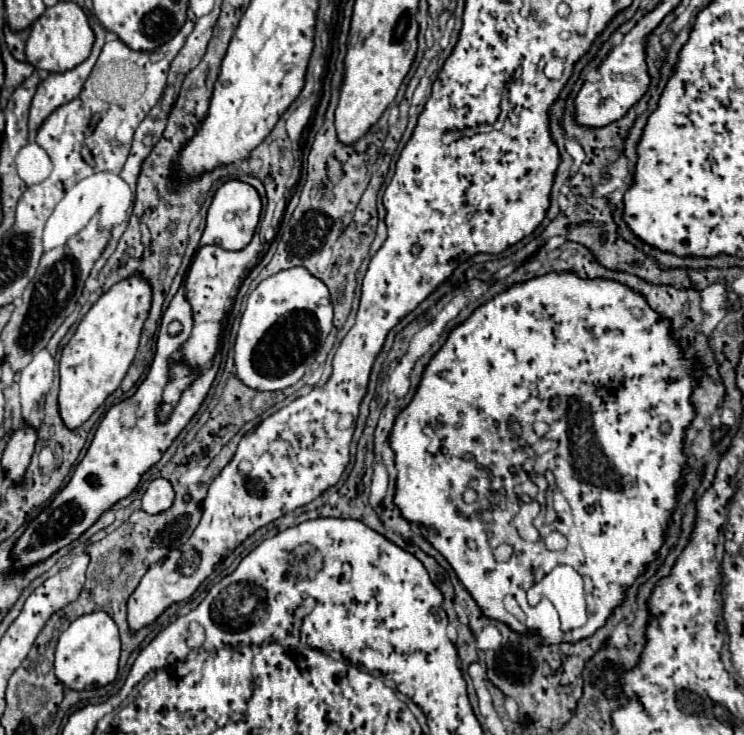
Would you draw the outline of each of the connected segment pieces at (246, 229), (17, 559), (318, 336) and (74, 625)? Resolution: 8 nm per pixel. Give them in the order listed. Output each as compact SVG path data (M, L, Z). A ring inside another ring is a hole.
M229 180L225 182L217 192L215 198L209 206L207 212L207 226L203 232L199 247L207 244L217 244L225 250L241 250L249 244L253 230L259 222L259 212L261 212L261 198L259 194L245 182L239 180Z
M181 286L161 318L161 328L159 328L159 336L157 336L157 350L155 350L155 358L151 362L151 368L147 372L147 378L141 382L141 386L137 388L137 392L131 398L109 408L109 412L105 414L105 418L101 420L101 424L93 436L93 442L91 442L85 458L75 468L69 484L49 502L47 508L43 508L39 512L37 518L33 518L27 524L25 532L17 538L15 546L11 548L11 562L15 562L15 570L29 570L31 566L53 556L57 550L69 546L85 530L89 530L101 518L103 512L107 512L119 500L127 498L137 488L141 476L153 464L157 464L161 460L161 456L171 446L171 442L179 436L179 432L195 416L195 412L199 410L201 402L205 400L205 396L215 380L215 374L219 368L217 356L209 368L195 370L193 382L183 390L177 406L169 414L169 418L165 422L159 418L159 406L163 404L163 390L165 390L167 382L171 382L169 372L173 366L173 354L185 346L187 338L191 336L191 330L193 330L193 310L191 310L191 304L187 302L187 298L183 294L183 286ZM173 320L181 322L181 326L183 326L183 330L177 336L171 336L167 330ZM127 406L133 406L133 414L135 414L133 426L123 426L123 422L121 422L123 410ZM89 474L95 474L99 478L99 482L101 482L99 488L93 488L91 484L87 484L85 478Z
M305 268L281 270L265 278L249 296L235 342L235 376L249 388L283 390L301 380L321 342L331 332L333 308L327 286Z
M91 612L79 616L59 636L59 644L55 650L55 674L63 682L63 686L71 690L89 690L105 686L113 682L117 676L119 652L119 630L107 612Z

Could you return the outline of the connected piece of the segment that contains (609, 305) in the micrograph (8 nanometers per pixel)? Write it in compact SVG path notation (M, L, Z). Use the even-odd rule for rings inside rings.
M543 274L509 286L493 300L475 308L465 322L449 332L445 344L425 366L415 398L397 414L389 434L397 468L393 502L407 522L421 524L425 530L435 528L435 532L425 538L451 564L487 618L499 620L511 626L511 630L519 630L519 634L523 634L523 630L539 630L547 646L589 638L595 630L605 626L613 610L625 602L629 586L659 558L665 534L673 524L671 516L683 490L679 482L683 478L683 464L687 462L683 452L685 428L697 414L691 402L697 386L693 378L695 368L697 360L683 358L679 342L671 342L671 326L659 322L659 314L647 306L643 294L635 294L635 290L621 282L579 278L579 274ZM513 416L523 428L523 440L535 442L537 436L531 430L531 422L543 420L549 424L547 440L557 442L553 450L535 456L535 472L543 474L543 470L549 468L557 480L553 496L557 520L545 530L565 534L569 544L561 552L545 550L543 542L525 542L517 530L507 524L519 510L509 466L521 466L527 458L525 448L519 448L517 438L509 430L509 418ZM423 426L431 426L443 442L443 450L437 456L427 452ZM473 444L477 458L463 458L473 452ZM469 490L477 494L475 502L465 502ZM583 536L591 538L591 542L587 544ZM503 542L511 544L515 552L511 560L499 564L493 558L493 548ZM555 564L573 566L585 580L589 620L583 628L561 632L557 610L547 600L541 600L537 606L529 606L525 600L525 592L531 584ZM505 594L513 594L523 606L527 622L519 622L503 608Z

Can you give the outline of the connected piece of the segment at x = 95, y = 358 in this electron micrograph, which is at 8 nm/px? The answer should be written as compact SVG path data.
M131 276L111 286L111 290L107 290L83 316L59 360L59 414L69 430L77 430L105 402L105 398L119 388L135 358L149 306L149 284L139 276Z

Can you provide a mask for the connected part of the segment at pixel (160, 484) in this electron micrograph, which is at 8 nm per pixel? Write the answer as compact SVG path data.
M157 478L149 484L145 496L143 496L143 504L141 508L147 512L147 514L159 514L167 508L171 508L171 502L175 498L175 490L171 486L169 480L165 478Z

